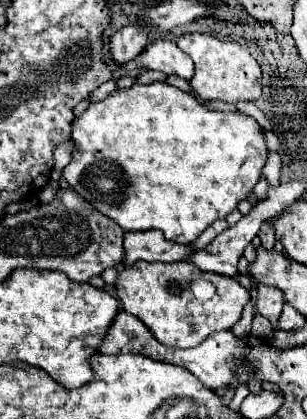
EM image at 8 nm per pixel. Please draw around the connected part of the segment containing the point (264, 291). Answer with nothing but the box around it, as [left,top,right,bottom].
[256,285,284,329]

